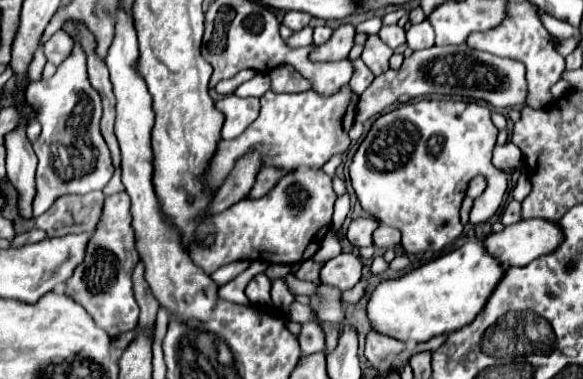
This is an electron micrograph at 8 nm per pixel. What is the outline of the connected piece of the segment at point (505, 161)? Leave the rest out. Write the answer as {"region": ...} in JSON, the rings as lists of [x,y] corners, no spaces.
{"region":[[[507,142],[505,146],[497,146],[493,150],[493,164],[501,170],[501,172],[523,172],[523,156],[521,156],[521,150]]]}

